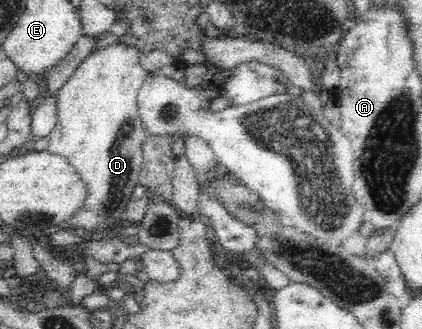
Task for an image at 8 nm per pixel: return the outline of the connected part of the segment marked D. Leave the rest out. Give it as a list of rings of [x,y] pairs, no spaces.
[[[110,44],[102,50],[90,52],[64,85],[55,94],[56,125],[50,132],[47,151],[67,158],[76,171],[87,182],[88,198],[79,212],[64,222],[64,228],[84,228],[86,237],[99,237],[101,234],[118,233],[125,223],[120,219],[126,203],[129,201],[133,188],[139,183],[140,165],[143,159],[142,143],[147,137],[143,121],[138,112],[137,94],[145,81],[148,72],[139,62],[141,52],[134,46]]]

